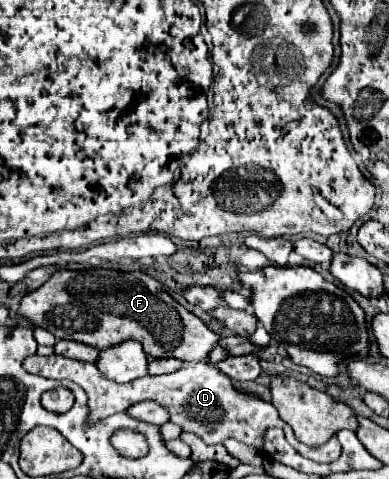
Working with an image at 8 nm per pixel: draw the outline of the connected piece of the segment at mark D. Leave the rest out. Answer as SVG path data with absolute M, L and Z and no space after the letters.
M30 355L24 359L24 369L28 373L36 373L40 377L48 377L48 379L68 379L78 383L90 401L90 411L92 411L92 419L100 419L106 415L114 415L124 411L126 407L140 403L140 401L158 401L160 405L166 407L166 411L170 413L170 421L180 425L182 431L194 433L198 435L204 443L208 445L216 445L216 443L224 443L226 439L236 439L240 443L246 443L250 447L254 447L256 451L262 453L262 435L266 433L268 427L280 427L286 433L288 443L306 459L312 459L316 463L330 463L334 461L334 439L330 439L326 445L322 447L306 447L302 443L296 441L290 425L286 425L280 417L278 411L272 403L260 399L258 395L240 391L234 387L230 377L224 377L224 373L212 365L208 361L208 357L204 361L198 363L188 363L182 369L168 373L168 375L146 375L142 379L134 379L130 383L116 383L116 381L108 381L104 377L100 377L98 369L92 363L84 363L84 361L74 361L68 357L60 357L60 355L50 355L50 357L40 357L40 355Z

